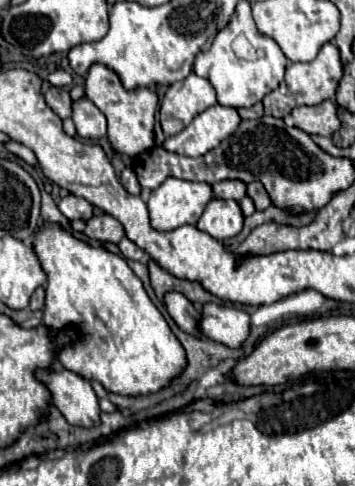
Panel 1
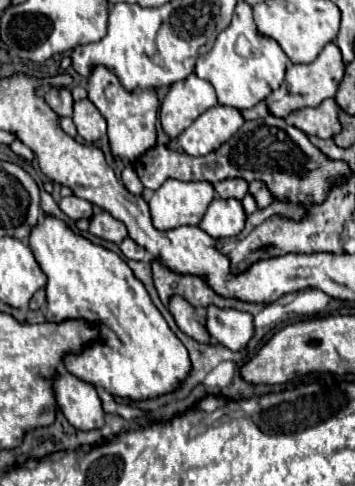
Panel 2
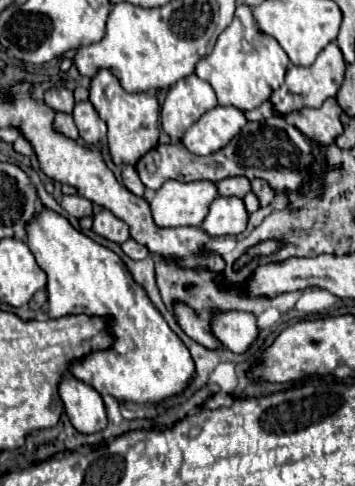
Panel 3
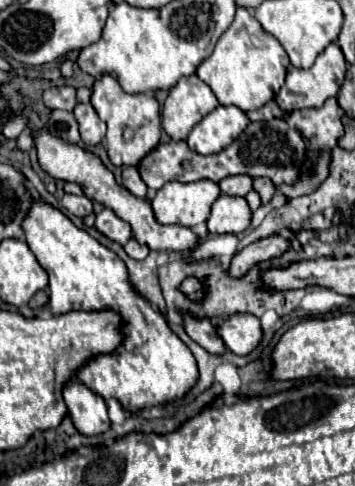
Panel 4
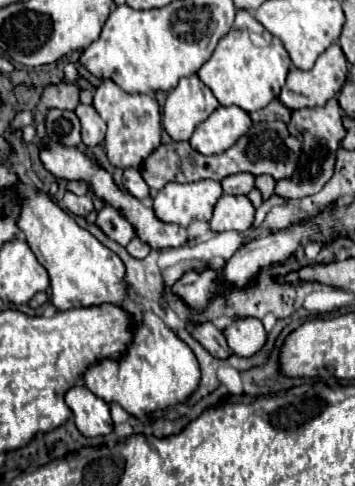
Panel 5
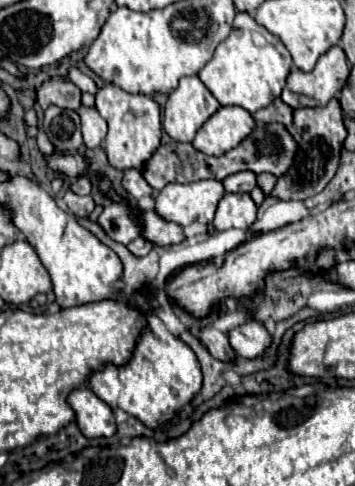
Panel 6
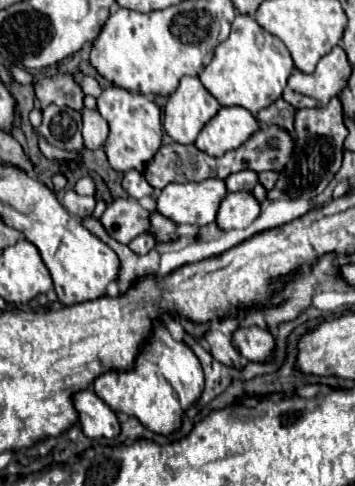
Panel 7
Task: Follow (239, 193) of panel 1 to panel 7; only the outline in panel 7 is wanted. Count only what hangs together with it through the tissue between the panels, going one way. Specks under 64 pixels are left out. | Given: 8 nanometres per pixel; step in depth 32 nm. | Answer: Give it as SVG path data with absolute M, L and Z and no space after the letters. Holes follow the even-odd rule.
M244 170L244 172L236 172L232 176L226 178L226 186L228 192L238 192L238 190L246 190L250 192L258 182L258 174L252 170Z

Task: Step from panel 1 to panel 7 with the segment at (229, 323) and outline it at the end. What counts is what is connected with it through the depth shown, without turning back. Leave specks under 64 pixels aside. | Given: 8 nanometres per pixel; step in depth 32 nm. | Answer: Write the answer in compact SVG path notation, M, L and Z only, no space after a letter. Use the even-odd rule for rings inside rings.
M240 326L234 332L234 344L250 362L270 362L274 358L274 336L258 326Z

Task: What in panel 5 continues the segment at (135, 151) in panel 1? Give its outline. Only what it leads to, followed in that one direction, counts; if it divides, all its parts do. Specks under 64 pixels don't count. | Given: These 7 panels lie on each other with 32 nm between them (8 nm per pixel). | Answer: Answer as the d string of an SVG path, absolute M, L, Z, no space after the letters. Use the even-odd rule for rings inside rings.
M102 80L102 84L94 92L94 108L108 124L104 148L112 166L140 168L140 164L160 146L160 106L152 96L128 94L122 88L118 88L112 80Z

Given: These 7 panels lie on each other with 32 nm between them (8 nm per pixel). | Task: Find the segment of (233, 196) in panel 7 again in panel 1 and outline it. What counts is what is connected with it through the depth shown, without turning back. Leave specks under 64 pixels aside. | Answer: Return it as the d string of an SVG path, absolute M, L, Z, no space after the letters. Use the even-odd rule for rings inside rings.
M214 198L196 224L202 232L216 240L226 240L236 236L244 226L244 216L236 200Z

